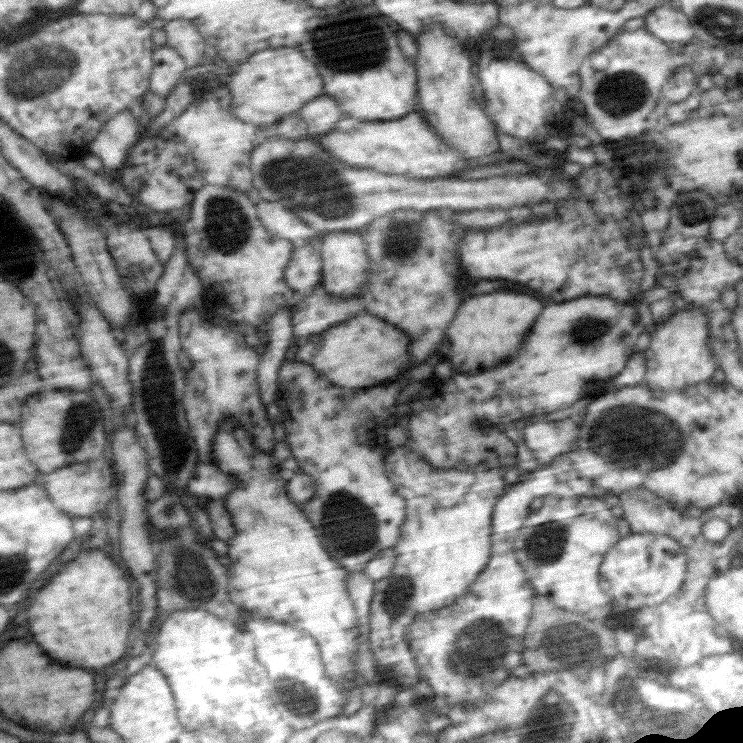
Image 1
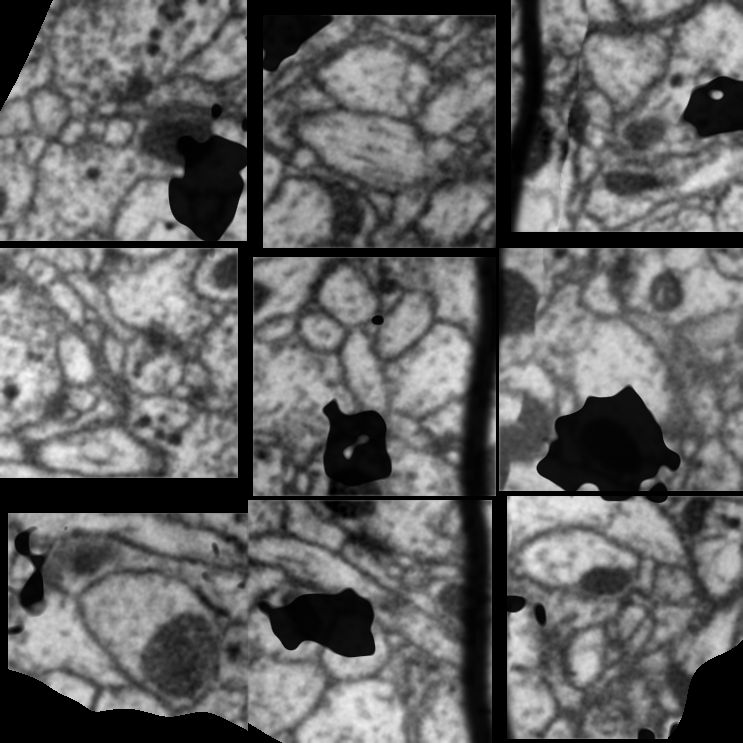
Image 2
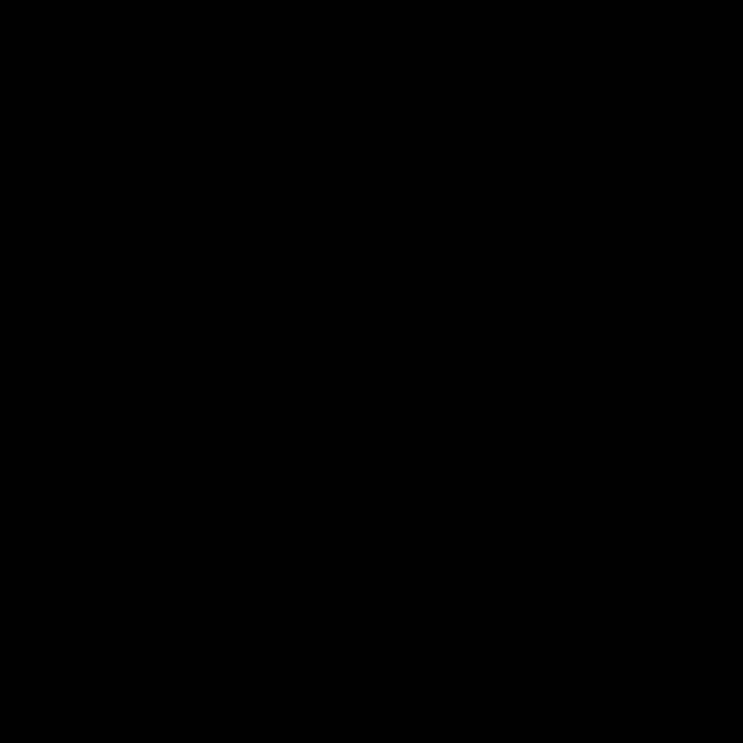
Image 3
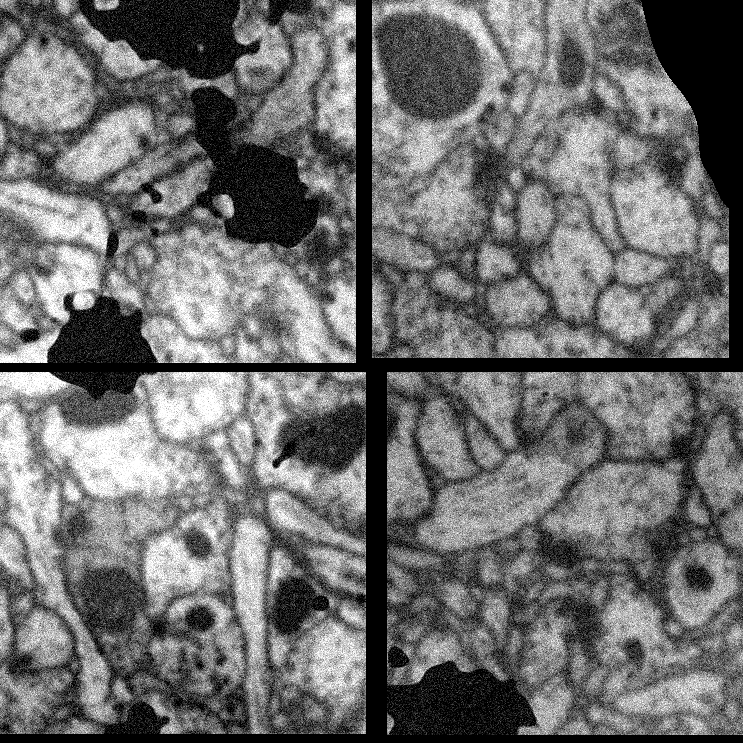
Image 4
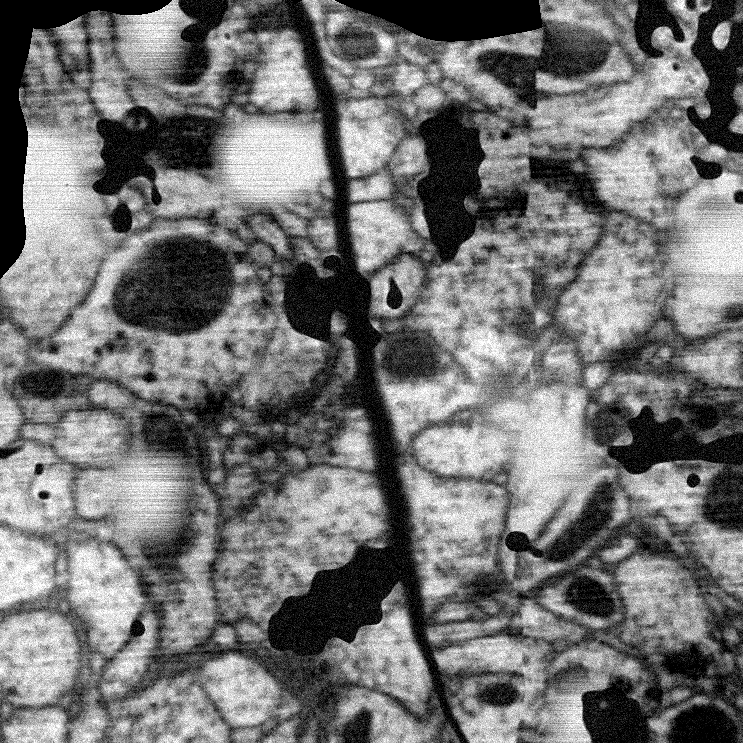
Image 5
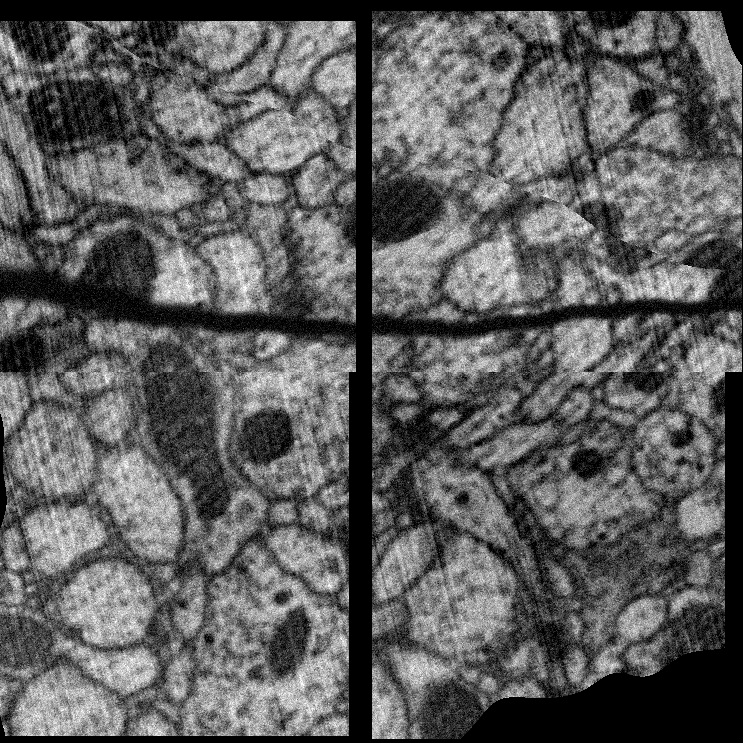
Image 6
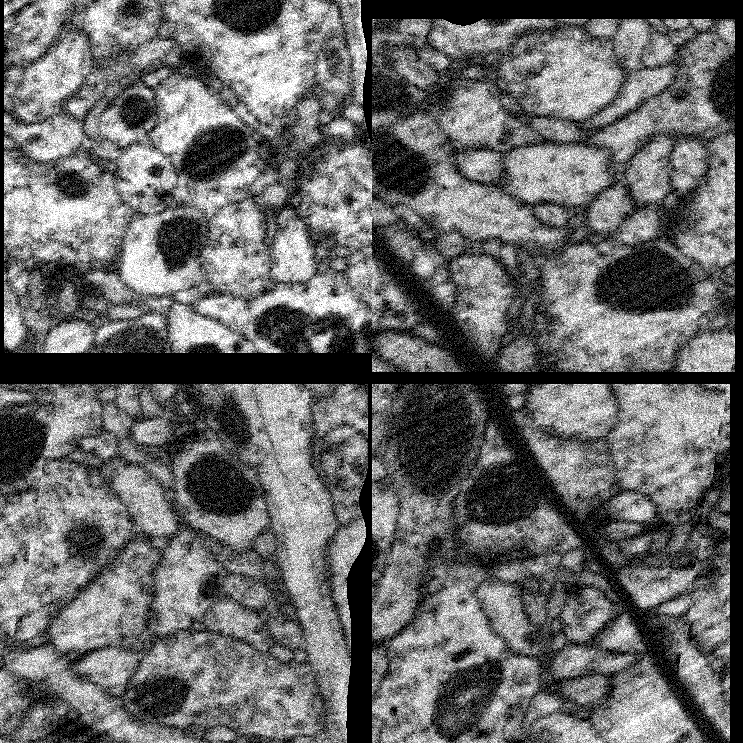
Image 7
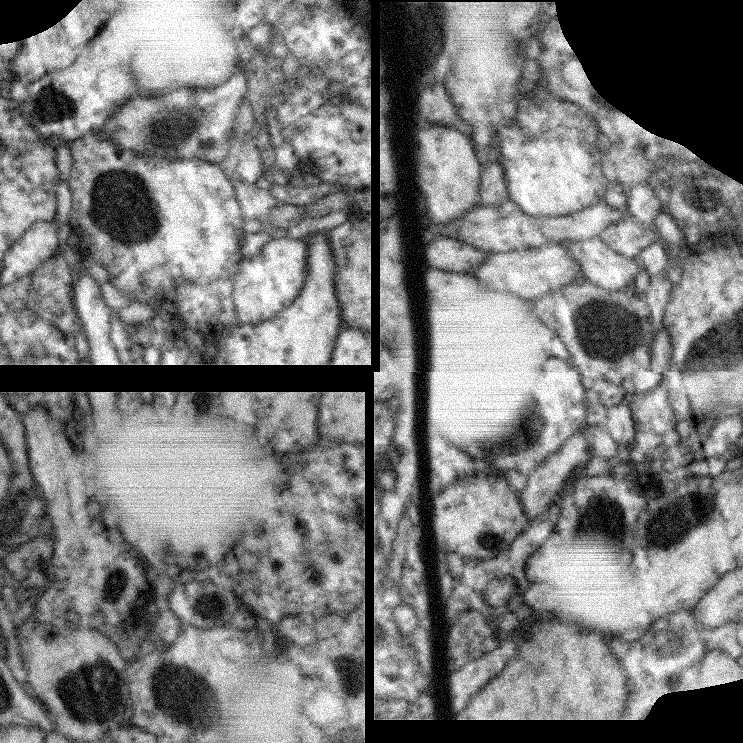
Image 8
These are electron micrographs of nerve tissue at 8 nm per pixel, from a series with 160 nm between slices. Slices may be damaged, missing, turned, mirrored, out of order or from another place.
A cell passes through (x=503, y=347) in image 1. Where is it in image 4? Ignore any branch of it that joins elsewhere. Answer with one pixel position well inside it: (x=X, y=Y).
(x=441, y=435)

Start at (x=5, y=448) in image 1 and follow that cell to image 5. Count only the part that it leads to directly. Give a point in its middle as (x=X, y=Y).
(x=28, y=489)

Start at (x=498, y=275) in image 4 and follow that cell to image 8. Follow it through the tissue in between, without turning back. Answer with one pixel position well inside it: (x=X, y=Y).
(x=455, y=257)

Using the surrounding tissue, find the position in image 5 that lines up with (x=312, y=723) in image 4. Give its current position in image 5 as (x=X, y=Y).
(x=711, y=618)

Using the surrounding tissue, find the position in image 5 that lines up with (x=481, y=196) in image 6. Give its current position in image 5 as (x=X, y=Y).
(x=481, y=371)

